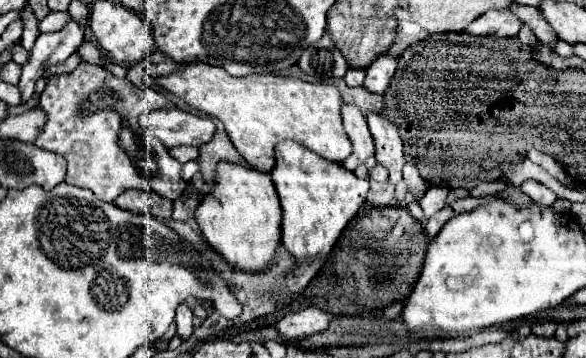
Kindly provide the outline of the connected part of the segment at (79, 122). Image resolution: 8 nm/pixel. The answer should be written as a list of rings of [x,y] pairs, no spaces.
[[[80,61],[74,71],[48,79],[46,89],[40,97],[40,107],[46,113],[46,125],[36,139],[36,147],[58,153],[68,161],[66,183],[90,189],[100,201],[114,201],[120,193],[128,189],[152,191],[160,197],[168,197],[170,201],[176,201],[182,195],[186,187],[186,181],[180,177],[182,165],[168,153],[168,149],[164,149],[164,145],[160,145],[160,141],[142,133],[138,123],[138,119],[152,109],[174,107],[160,93],[144,91],[132,85],[128,79],[118,79],[98,65]]]

